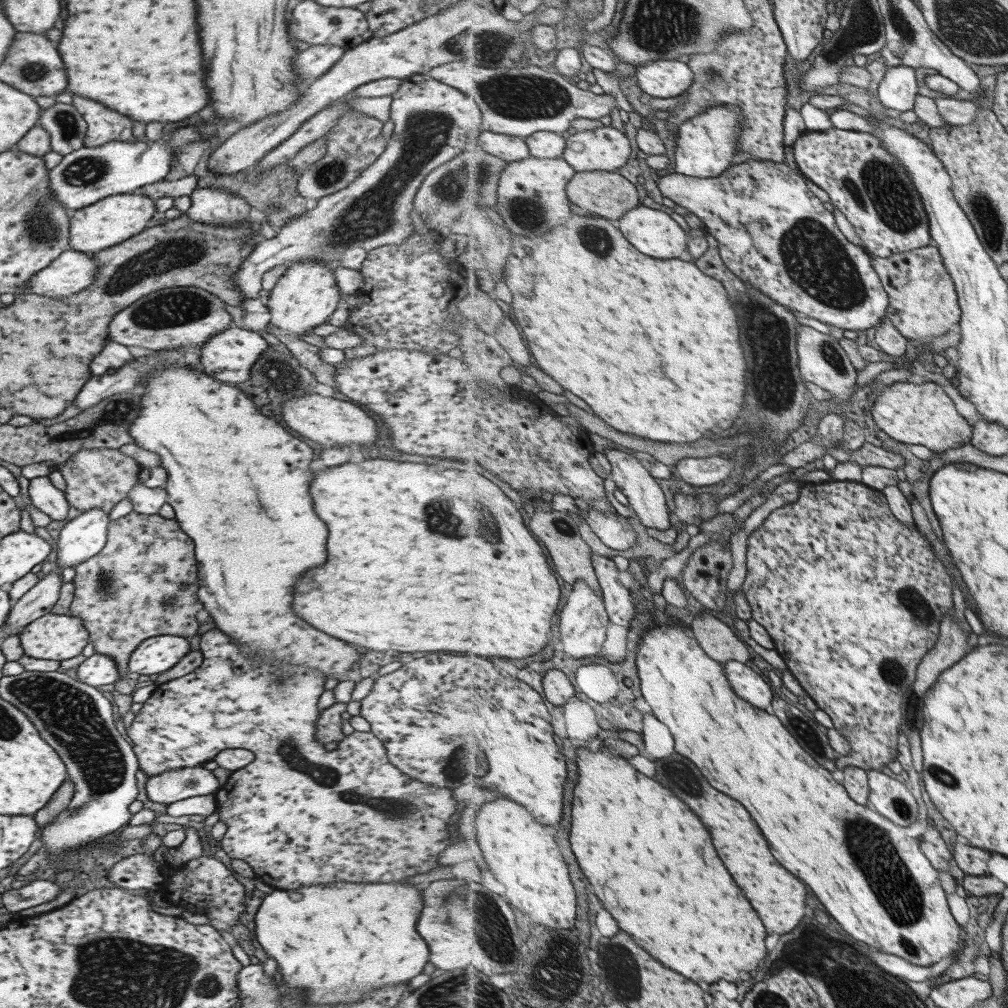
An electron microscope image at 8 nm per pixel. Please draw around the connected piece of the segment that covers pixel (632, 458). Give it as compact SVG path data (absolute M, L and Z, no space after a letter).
M619 446L618 450L615 447L608 447L603 452L612 464L612 478L617 488L621 489L627 495L631 507L641 524L645 527L659 530L671 530L673 514L667 502L667 495L661 490L659 482L655 480L650 470L647 470L647 467L643 466L643 463L633 453L627 454L627 452L622 451L621 446Z

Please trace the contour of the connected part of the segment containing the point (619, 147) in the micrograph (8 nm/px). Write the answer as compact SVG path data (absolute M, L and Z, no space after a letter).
M601 126L597 130L577 131L566 139L563 158L576 172L623 168L631 156L631 142L617 128Z

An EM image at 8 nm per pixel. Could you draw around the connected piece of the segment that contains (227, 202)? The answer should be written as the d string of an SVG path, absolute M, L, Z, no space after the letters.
M201 187L194 189L190 194L190 205L185 214L195 222L208 225L238 225L248 221L250 206L244 198L228 193L221 187Z

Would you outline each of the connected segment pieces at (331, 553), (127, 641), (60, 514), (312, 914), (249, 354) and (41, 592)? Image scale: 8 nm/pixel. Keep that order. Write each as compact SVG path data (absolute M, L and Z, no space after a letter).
M365 460L361 464L341 464L325 470L317 470L315 478L309 484L309 496L313 498L315 514L327 524L327 562L321 568L315 568L305 576L299 586L295 586L291 610L303 618L313 628L329 634L333 638L349 644L357 644L362 650L381 652L465 652L469 656L503 656L503 658L519 658L521 662L538 658L539 652L549 644L549 634L553 630L553 618L561 604L561 586L551 570L545 552L539 548L539 554L523 552L523 554L505 554L497 544L487 542L485 538L455 538L455 530L459 520L449 514L449 506L445 500L457 496L457 482L462 478L458 469L440 469L429 464L413 464L413 462L393 462L393 460Z
M131 511L123 517L110 520L103 548L75 565L72 579L74 591L68 614L80 618L95 653L111 657L122 676L127 671L133 649L146 638L164 634L189 638L196 633L195 614L202 606L195 598L195 570L193 544L174 519L165 519L157 514L139 515Z
M47 475L28 480L27 492L31 505L51 520L67 521L73 513L64 493L51 485Z
M331 882L323 886L273 889L257 907L253 918L254 935L266 955L275 959L285 986L307 986L299 988L301 992L295 990L302 1001L307 1000L306 1003L312 1005L349 1004L373 988L405 984L423 970L429 950L415 932L423 904L417 888L409 884Z
M232 326L214 334L200 348L199 362L203 373L215 381L231 384L231 382L245 382L249 378L253 363L267 350L265 335Z
M47 572L44 576L39 579L21 598L18 598L15 605L9 609L6 621L4 622L7 627L5 627L5 634L13 632L19 634L20 630L29 624L32 620L47 614L52 609L53 604L58 599L58 594L60 591L60 586L62 585L61 578L57 575L57 572Z

